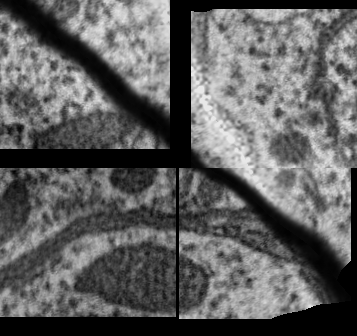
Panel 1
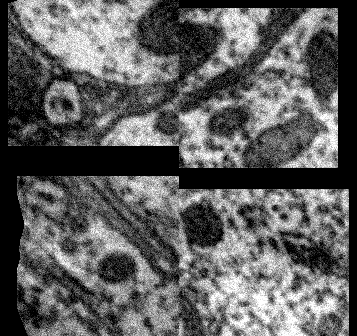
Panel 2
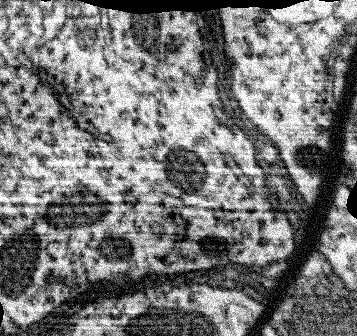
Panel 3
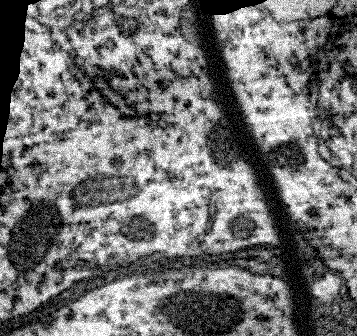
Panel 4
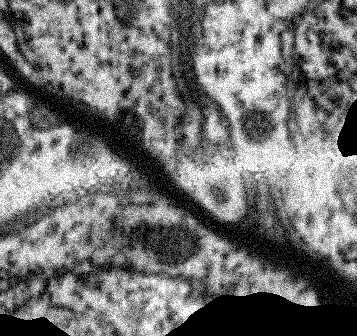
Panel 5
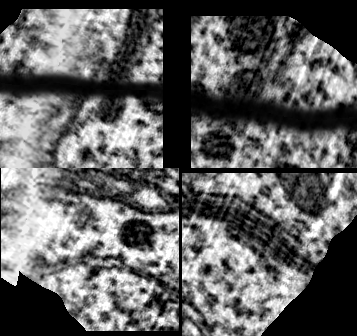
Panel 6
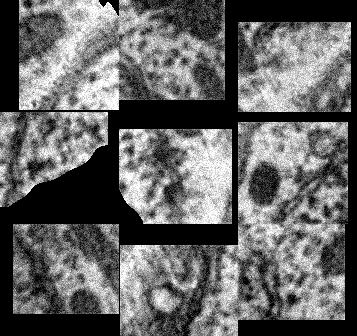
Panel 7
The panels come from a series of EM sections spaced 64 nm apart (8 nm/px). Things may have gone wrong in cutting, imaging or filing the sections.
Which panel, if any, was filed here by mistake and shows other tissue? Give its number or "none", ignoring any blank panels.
none

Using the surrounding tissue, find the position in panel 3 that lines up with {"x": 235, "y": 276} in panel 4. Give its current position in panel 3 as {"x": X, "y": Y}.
{"x": 205, "y": 293}

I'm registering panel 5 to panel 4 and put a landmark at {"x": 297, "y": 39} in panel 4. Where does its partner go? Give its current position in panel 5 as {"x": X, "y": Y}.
{"x": 279, "y": 7}

